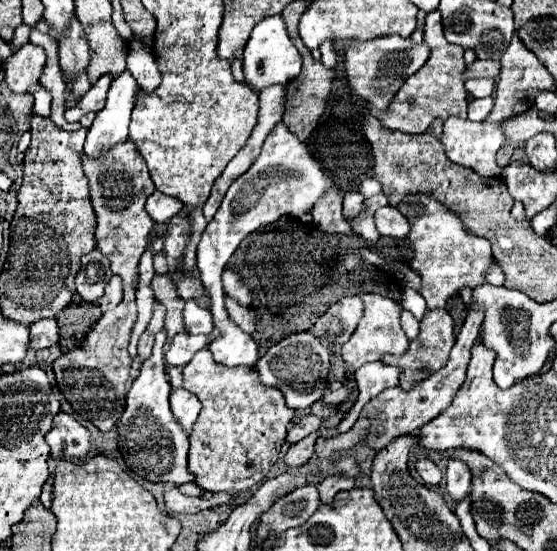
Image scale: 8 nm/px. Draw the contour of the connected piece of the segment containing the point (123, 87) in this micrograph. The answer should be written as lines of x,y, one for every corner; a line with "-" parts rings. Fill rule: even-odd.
129,71
113,79
107,103
97,113
91,129
87,131
85,155
99,159
107,149
123,143
129,135
129,119
135,105
135,95
139,91
137,81

